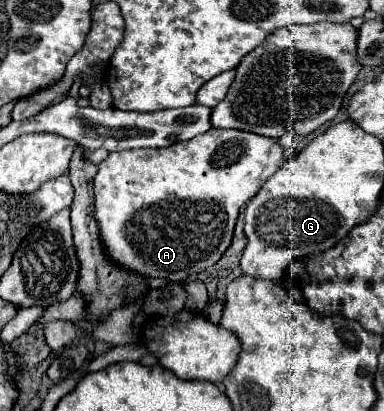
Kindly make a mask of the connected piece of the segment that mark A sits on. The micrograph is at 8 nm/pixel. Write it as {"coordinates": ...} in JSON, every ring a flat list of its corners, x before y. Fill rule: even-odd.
{"coordinates":[[211,127,209,131,189,139,189,141,181,141,163,149,129,149,129,151,115,151,109,153,109,157,105,161,99,163,99,173,95,177,95,221,99,227,99,241,103,245,103,253,105,257,117,265,123,267,131,273,137,273,141,277,163,277,167,281,173,283,183,283,187,279,191,279,193,275,197,275,199,271,215,265,221,255,225,253,225,249,229,247,231,239,233,239,233,227,239,215,239,209,263,187,263,183,277,171,279,165,285,163,285,151,279,145,277,139,269,139,269,137,261,137,255,133,247,133,247,131,235,131,235,129,215,129]]}

